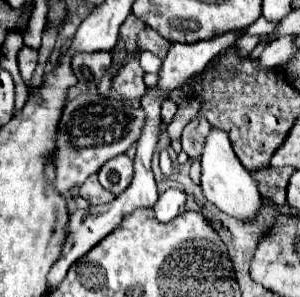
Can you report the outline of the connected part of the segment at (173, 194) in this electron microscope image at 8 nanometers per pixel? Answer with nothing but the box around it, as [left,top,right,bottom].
[153,188,185,222]

